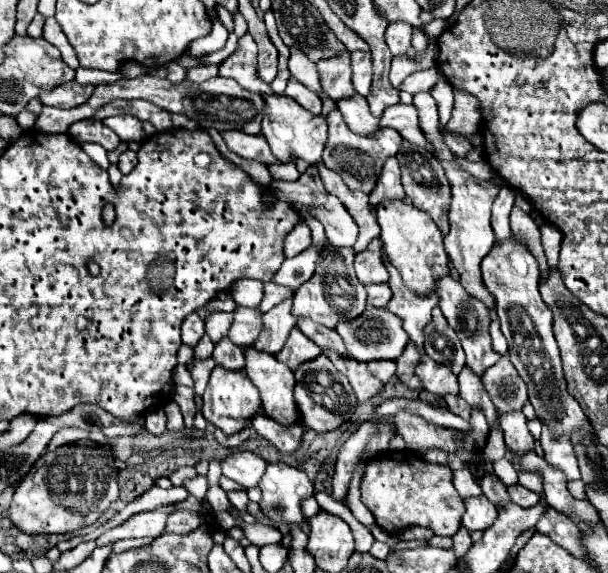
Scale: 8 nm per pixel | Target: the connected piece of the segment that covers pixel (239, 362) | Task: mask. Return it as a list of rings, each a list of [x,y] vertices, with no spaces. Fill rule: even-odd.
[[[223,338],[215,346],[213,360],[217,366],[223,366],[227,370],[243,370],[245,368],[245,356],[241,354],[241,348],[235,346],[229,338]]]

